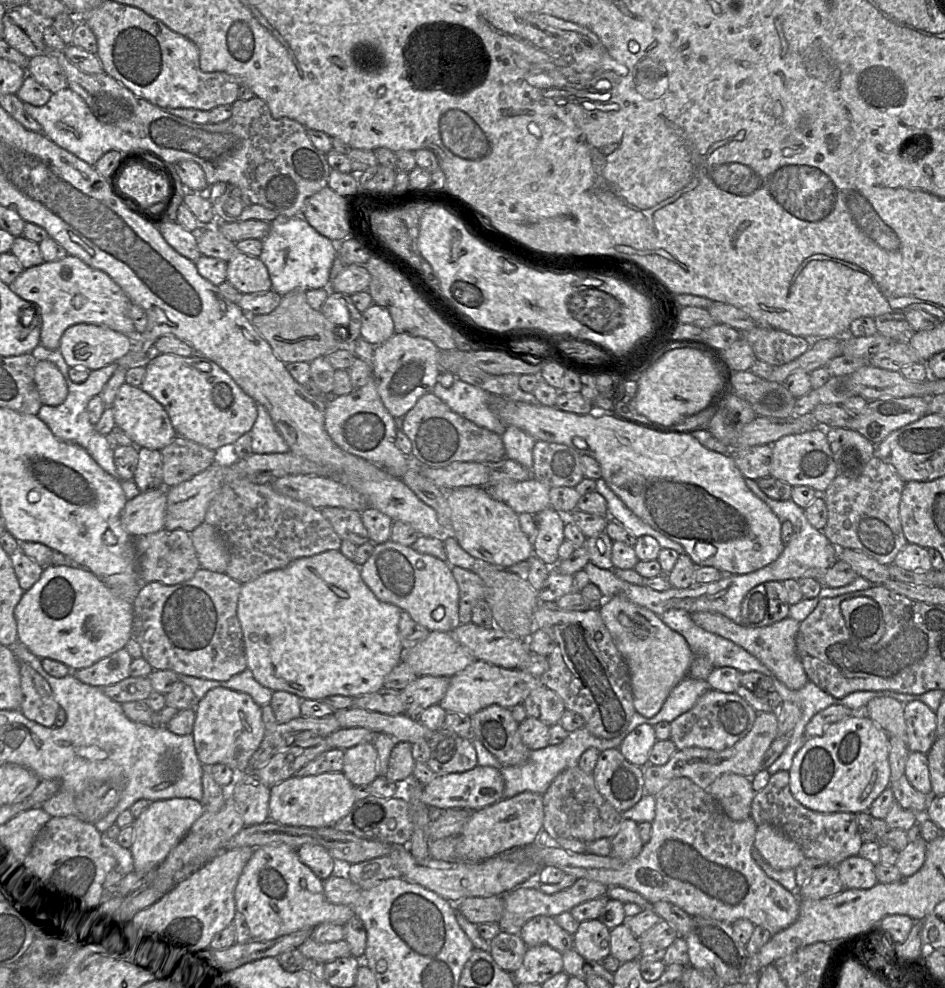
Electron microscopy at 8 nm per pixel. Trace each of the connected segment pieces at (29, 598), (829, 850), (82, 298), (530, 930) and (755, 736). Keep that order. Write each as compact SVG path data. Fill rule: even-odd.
M47 565L39 580L26 590L14 610L18 641L40 659L50 658L67 665L71 671L87 668L124 648L132 637L133 604L115 594L88 569Z
M779 771L771 776L763 790L755 793L751 817L756 825L777 827L800 847L805 858L823 860L828 866L837 866L845 859L857 856L863 841L858 832L856 814L820 813L810 810L793 797L789 782L789 771Z
M67 255L58 261L44 261L24 269L9 287L20 298L39 306L42 320L40 345L49 350L58 350L65 330L81 323L102 325L136 336L135 326L129 317L132 302L128 296L107 273L90 267L75 256Z
M536 916L518 932L528 947L547 944L560 953L574 948L574 938L561 928L554 917Z
M758 713L751 731L728 749L723 751L702 748L677 750L665 765L642 767L645 794L656 797L673 779L680 777L690 779L704 790L723 774L737 774L746 778L753 778L762 769L764 755L777 738L777 715L774 713Z

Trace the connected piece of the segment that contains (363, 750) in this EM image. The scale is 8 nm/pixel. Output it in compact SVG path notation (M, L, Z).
M361 743L345 750L342 773L353 786L370 785L379 777L378 753L373 743Z

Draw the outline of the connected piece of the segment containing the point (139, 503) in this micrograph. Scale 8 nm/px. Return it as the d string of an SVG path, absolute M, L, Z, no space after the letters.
M165 487L127 500L120 515L123 528L132 537L158 532L165 527L166 503Z

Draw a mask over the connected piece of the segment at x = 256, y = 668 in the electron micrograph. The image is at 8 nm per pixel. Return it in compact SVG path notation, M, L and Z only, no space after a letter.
M329 550L310 557L298 558L285 568L266 572L253 581L243 584L237 607L237 616L243 634L247 667L252 671L256 681L273 691L293 693L302 700L321 701L333 695L358 697L376 692L384 687L386 676L402 661L405 652L399 633L401 613L402 610L399 607L383 602L374 595L362 580L360 567L345 557L340 550Z

